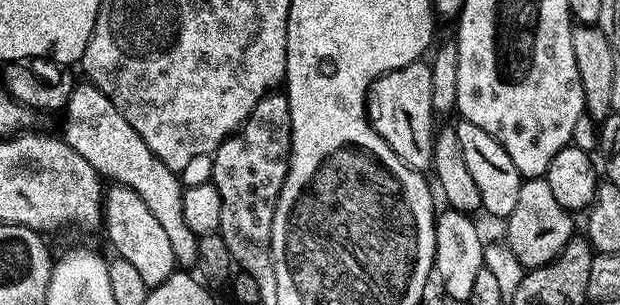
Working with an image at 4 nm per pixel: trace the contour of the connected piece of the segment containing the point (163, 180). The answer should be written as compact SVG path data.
M87 82L77 83L72 89L68 104L62 110L64 116L64 132L62 139L71 146L75 152L82 154L90 166L105 181L112 184L121 184L138 194L146 206L158 218L159 224L166 230L170 238L170 247L176 255L176 263L180 266L192 266L196 262L196 240L190 226L182 218L182 187L177 173L170 171L164 163L157 158L142 142L138 130L118 114L118 106L98 90L98 86Z

